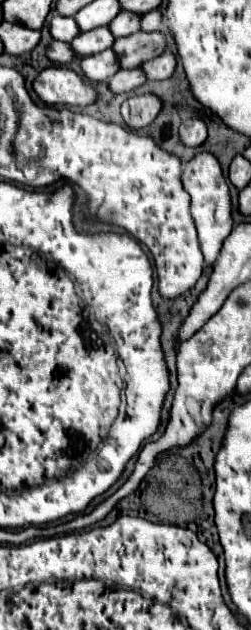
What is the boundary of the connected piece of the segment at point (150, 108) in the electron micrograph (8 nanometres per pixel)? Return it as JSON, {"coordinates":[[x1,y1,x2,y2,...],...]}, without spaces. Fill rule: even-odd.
{"coordinates":[[137,95,129,97,121,105,121,117,129,129,143,129,147,127,157,113,161,111,161,99,157,95]]}

